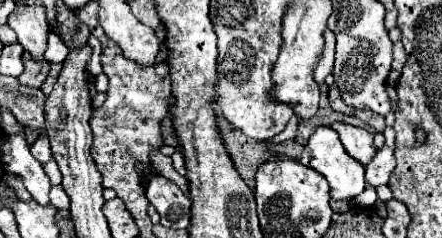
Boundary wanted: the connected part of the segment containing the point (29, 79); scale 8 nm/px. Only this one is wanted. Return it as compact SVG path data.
M26 52L22 54L22 60L24 60L26 68L24 68L22 76L18 78L18 82L22 82L24 86L40 88L44 84L44 80L46 80L48 72L50 72L50 62L46 62L46 60L38 62L38 60L30 58L30 54L26 54Z

